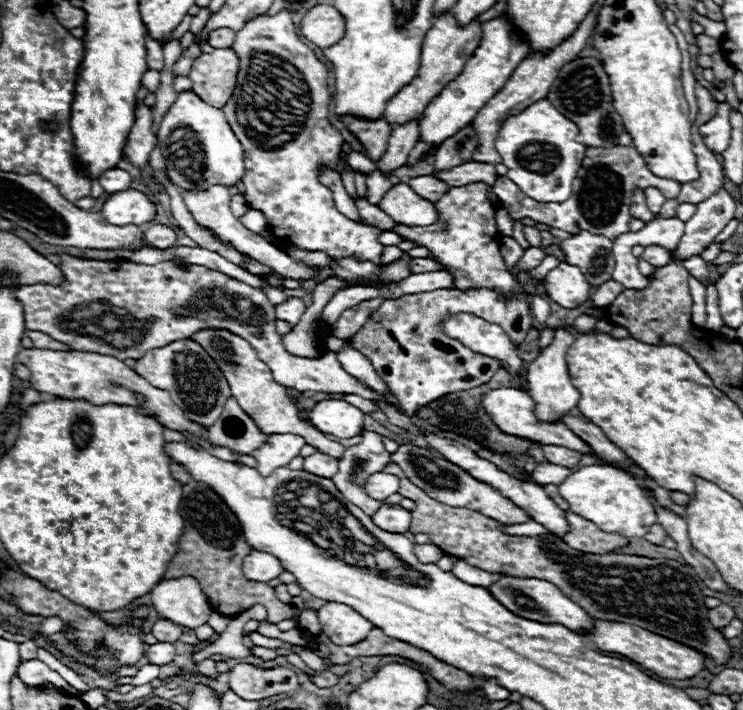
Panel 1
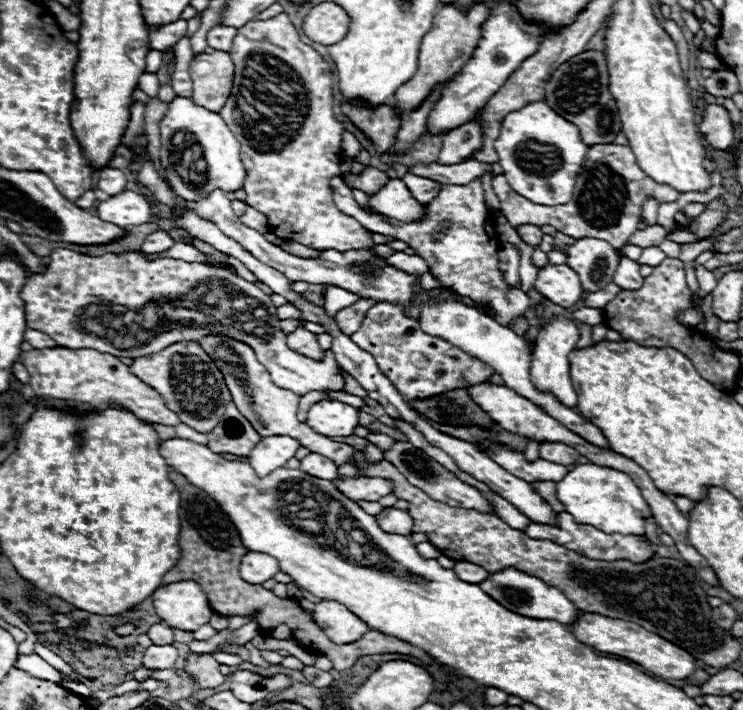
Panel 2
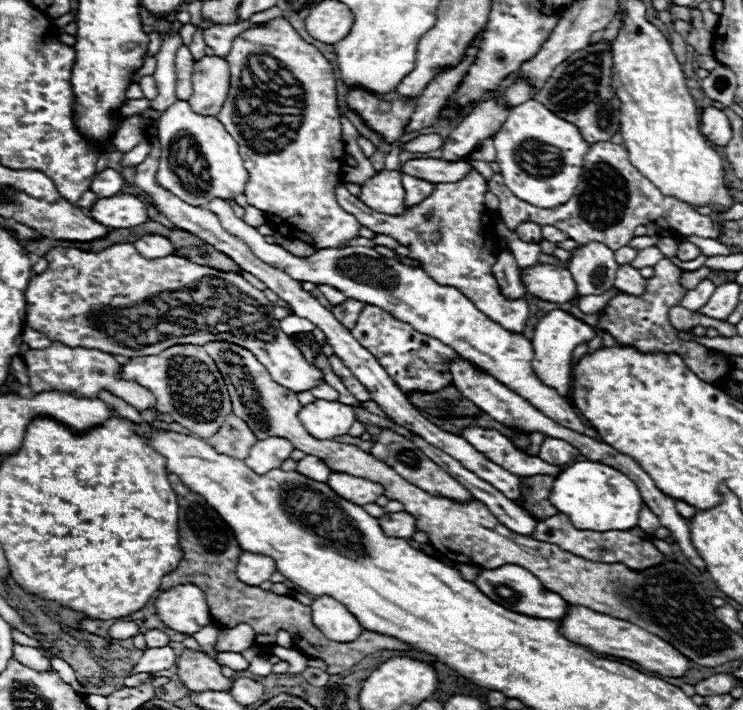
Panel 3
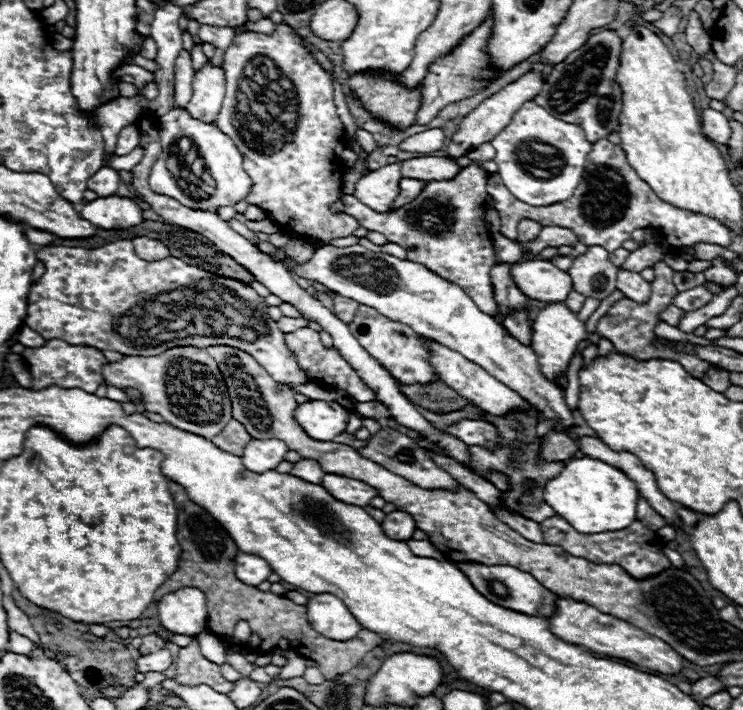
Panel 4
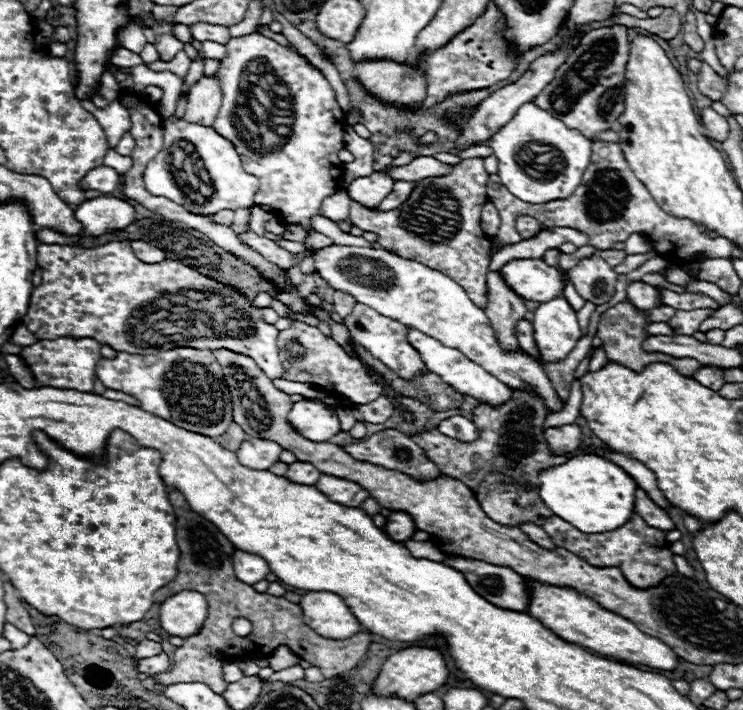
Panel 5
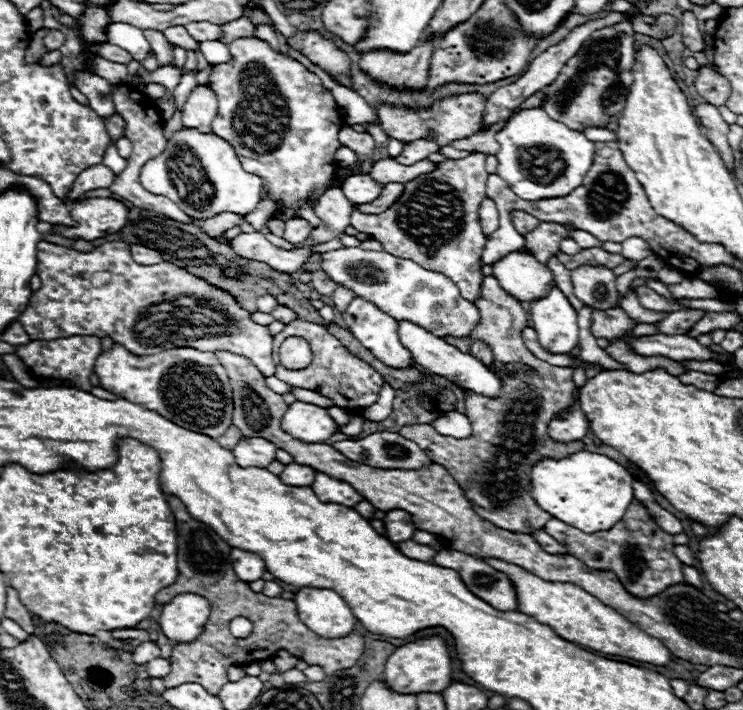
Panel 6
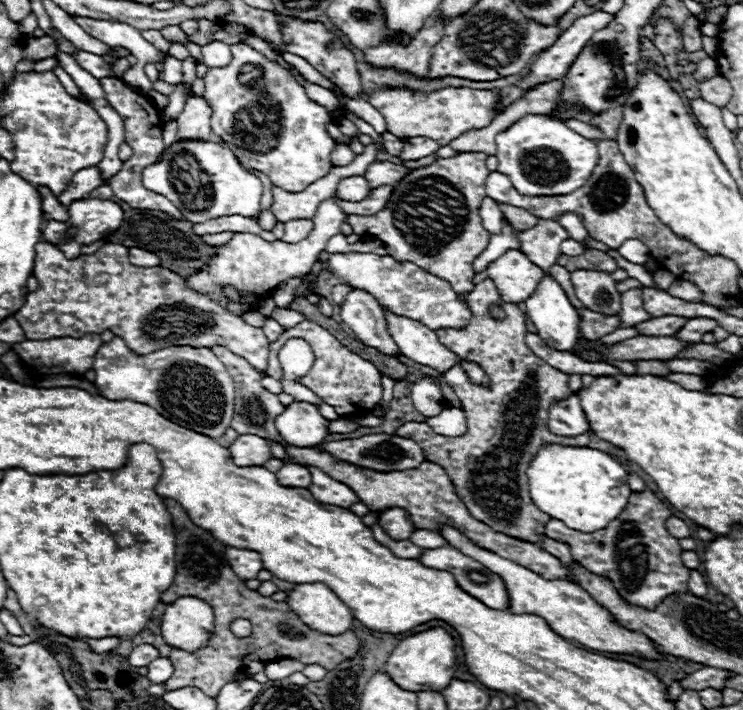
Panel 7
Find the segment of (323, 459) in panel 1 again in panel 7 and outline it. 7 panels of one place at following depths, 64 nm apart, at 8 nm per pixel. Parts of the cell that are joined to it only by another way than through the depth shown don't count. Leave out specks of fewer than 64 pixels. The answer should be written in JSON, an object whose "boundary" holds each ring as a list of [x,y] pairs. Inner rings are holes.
{"boundary":[[[284,464],[276,472],[276,478],[278,478],[278,484],[290,486],[290,488],[308,488],[310,484],[310,472],[298,464]]]}

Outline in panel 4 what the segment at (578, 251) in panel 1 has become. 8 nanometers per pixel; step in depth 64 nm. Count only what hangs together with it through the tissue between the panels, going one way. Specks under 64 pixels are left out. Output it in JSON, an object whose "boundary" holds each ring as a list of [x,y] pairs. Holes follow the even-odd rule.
{"boundary":[[[590,246],[586,254],[578,256],[568,270],[572,276],[572,286],[586,298],[604,300],[616,290],[618,266],[608,260],[608,250],[600,246]]]}

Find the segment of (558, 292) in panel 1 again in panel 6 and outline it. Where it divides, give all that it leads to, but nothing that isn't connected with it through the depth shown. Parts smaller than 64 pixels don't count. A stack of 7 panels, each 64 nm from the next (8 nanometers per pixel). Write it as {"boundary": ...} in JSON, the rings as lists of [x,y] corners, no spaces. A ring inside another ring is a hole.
{"boundary":[[[510,252],[492,266],[492,276],[500,280],[504,292],[522,302],[536,300],[554,286],[552,272],[524,252]]]}

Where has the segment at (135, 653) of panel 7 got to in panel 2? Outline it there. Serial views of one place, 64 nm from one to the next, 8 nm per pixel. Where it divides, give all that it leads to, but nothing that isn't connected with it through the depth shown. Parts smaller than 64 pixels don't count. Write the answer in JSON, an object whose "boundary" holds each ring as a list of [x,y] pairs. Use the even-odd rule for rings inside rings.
{"boundary":[[[154,624],[146,634],[152,640],[152,644],[172,644],[174,642],[172,628],[166,624]]]}

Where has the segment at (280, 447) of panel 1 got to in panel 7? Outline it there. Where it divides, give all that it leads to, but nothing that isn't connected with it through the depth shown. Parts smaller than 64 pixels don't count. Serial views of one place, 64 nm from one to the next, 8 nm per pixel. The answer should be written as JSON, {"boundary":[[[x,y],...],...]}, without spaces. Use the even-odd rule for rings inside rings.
{"boundary":[[[240,434],[232,446],[228,446],[228,452],[232,452],[234,464],[264,464],[268,458],[272,458],[266,440],[252,434]]]}

